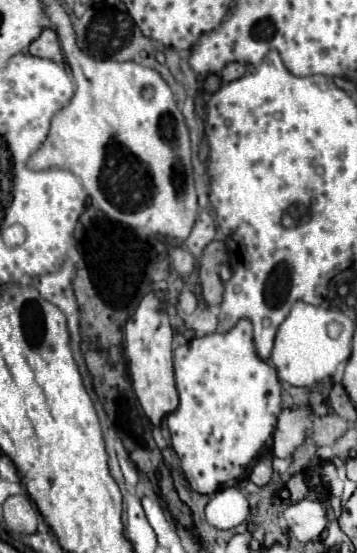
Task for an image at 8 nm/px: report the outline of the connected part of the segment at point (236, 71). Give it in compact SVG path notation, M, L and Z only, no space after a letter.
M229 62L229 64L223 68L221 78L223 78L225 82L231 82L231 80L241 78L243 74L245 74L245 64L241 64L241 62Z

